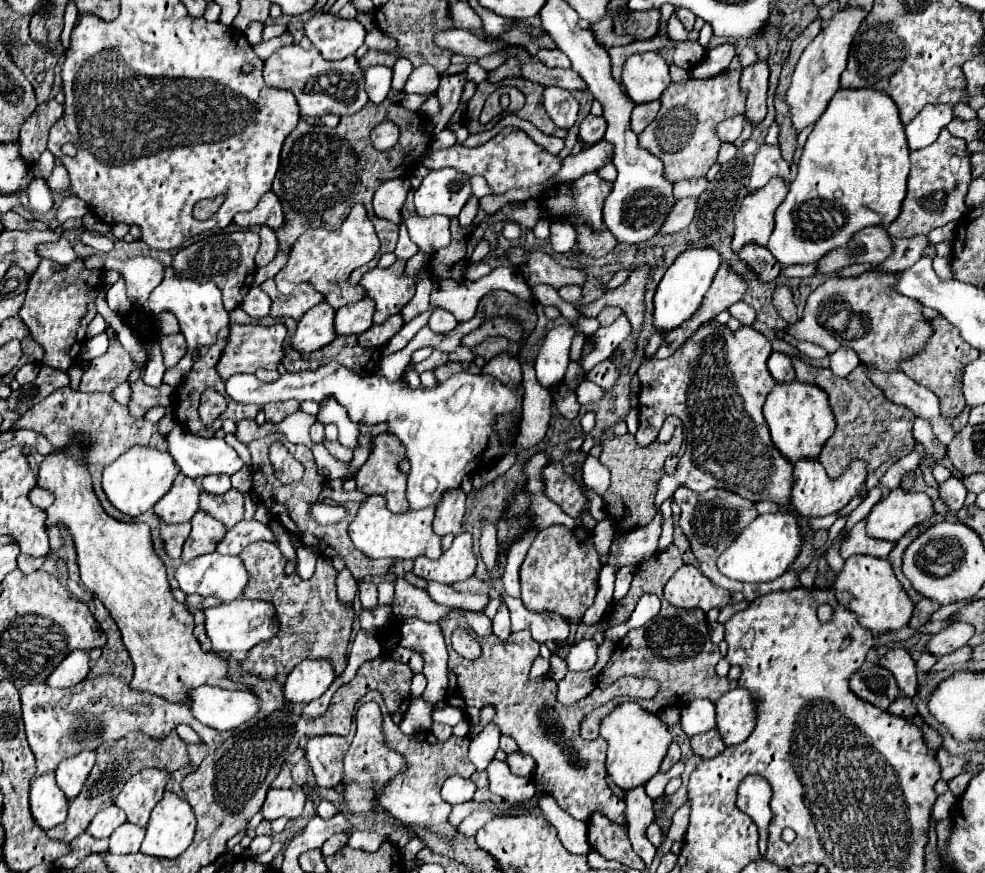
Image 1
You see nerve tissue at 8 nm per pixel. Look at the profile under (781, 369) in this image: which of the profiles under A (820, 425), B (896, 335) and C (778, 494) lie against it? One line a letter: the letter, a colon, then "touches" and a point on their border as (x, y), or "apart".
A: touches (785, 382)
B: apart
C: touches (769, 370)

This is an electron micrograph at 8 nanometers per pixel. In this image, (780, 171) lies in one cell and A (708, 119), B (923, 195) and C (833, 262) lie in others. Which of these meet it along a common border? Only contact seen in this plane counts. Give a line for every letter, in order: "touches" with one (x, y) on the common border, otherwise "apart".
A: apart
B: apart
C: apart

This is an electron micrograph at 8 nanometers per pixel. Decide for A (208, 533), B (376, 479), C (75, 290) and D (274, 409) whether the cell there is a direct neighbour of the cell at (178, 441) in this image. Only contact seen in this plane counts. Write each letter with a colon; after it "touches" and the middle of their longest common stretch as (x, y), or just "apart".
A: apart
B: apart
C: apart
D: apart

